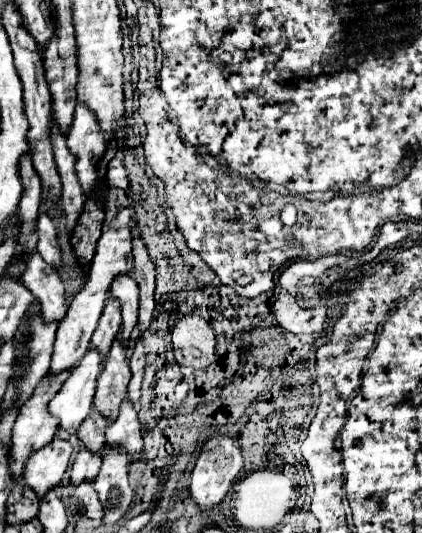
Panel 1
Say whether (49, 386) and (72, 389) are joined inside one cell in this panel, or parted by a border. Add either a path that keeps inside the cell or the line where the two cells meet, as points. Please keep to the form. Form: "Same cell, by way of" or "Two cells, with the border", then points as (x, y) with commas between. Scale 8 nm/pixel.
Two cells, with the border (58, 429), (59, 419), (49, 412), (48, 405), (57, 395), (65, 380), (67, 380), (69, 372)

